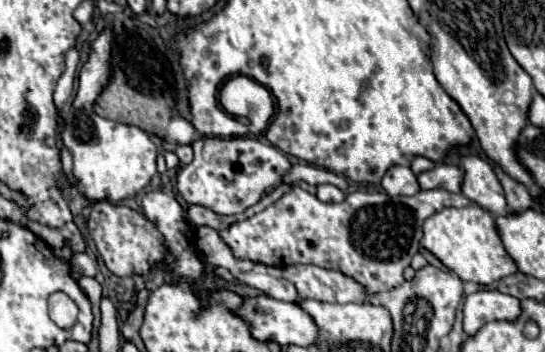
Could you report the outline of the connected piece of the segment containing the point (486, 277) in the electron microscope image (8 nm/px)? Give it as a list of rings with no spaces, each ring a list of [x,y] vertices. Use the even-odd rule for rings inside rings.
[[[468,205],[462,209],[448,207],[430,215],[424,221],[424,237],[420,245],[430,253],[434,253],[442,261],[442,265],[448,267],[452,273],[456,273],[462,281],[492,285],[502,277],[516,273],[514,261],[504,251],[502,241],[496,233],[492,215],[478,205]]]

